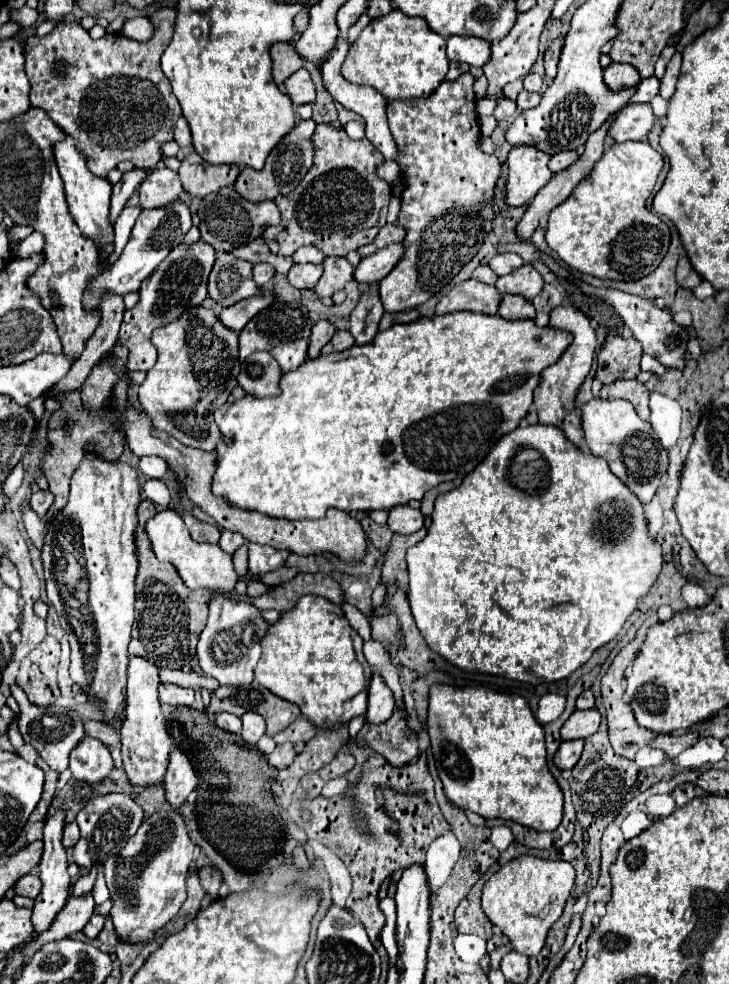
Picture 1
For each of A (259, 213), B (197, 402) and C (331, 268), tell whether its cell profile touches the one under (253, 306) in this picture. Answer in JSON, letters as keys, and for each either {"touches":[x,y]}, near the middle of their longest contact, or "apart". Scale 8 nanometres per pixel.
{"A":"apart","B":{"touches":[224,326]},"C":"apart"}

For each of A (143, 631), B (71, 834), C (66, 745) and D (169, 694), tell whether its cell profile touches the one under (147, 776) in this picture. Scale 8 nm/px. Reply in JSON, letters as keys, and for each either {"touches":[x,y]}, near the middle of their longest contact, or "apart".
{"A":{"touches":[146,659]},"B":"apart","C":"apart","D":{"touches":[158,697]}}

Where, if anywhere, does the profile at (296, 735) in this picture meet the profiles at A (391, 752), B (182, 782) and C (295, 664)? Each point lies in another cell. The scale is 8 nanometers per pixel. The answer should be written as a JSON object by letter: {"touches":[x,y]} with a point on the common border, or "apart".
{"A":"apart","B":"apart","C":{"touches":[310,722]}}

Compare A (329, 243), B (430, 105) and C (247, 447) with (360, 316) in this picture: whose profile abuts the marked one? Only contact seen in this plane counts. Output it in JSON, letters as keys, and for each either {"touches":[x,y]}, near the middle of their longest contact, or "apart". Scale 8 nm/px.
{"A":"apart","B":{"touches":[380,300]},"C":{"touches":[369,342]}}

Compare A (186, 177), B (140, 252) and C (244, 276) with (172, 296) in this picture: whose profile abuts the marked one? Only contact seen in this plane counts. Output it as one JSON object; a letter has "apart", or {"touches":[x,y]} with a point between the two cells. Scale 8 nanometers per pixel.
{"A":"apart","B":{"touches":[152,271]},"C":{"touches":[206,284]}}

